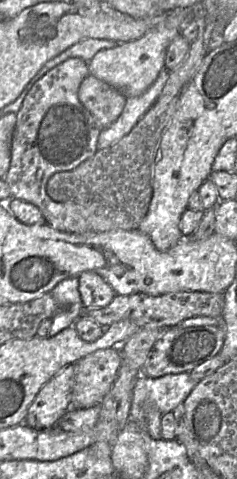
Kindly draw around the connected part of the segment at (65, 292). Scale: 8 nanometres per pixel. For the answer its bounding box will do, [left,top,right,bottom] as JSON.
[48,277,83,336]

